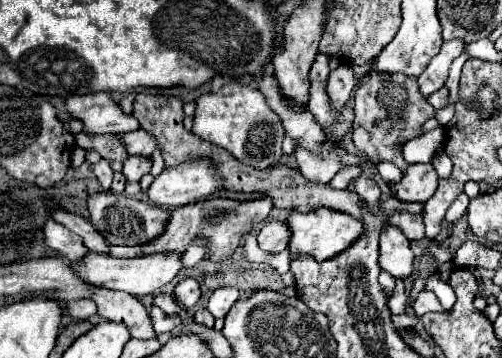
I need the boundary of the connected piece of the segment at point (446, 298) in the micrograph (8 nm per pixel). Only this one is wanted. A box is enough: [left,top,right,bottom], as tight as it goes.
[424,271,456,309]

